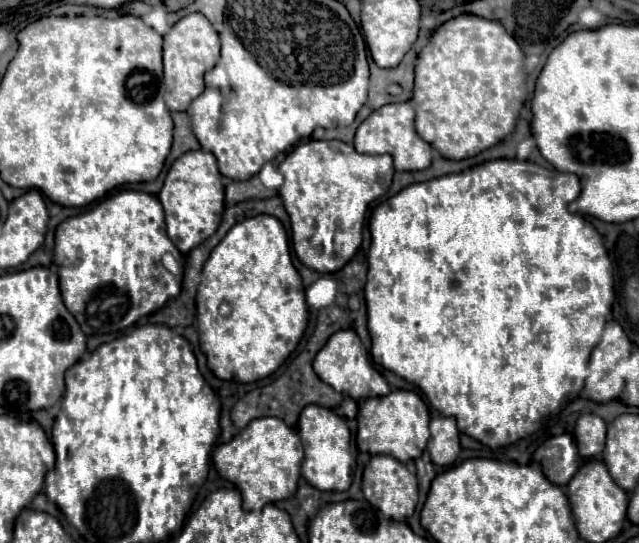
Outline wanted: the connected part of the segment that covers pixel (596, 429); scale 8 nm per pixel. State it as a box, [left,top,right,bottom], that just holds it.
[574,415,606,457]

